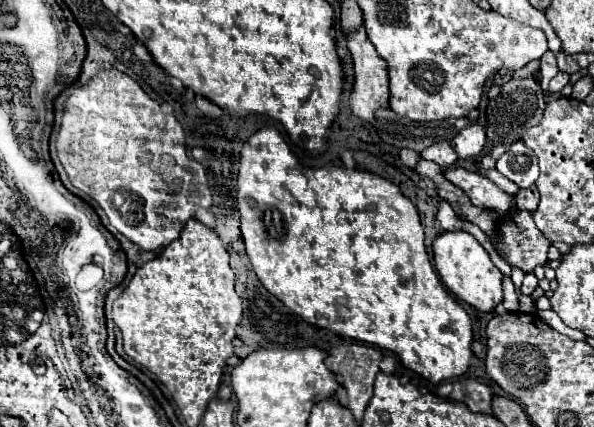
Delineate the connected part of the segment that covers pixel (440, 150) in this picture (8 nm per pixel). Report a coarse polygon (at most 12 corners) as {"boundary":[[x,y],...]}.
{"boundary":[[448,141],[434,143],[420,153],[440,167],[456,163],[456,151]]}

